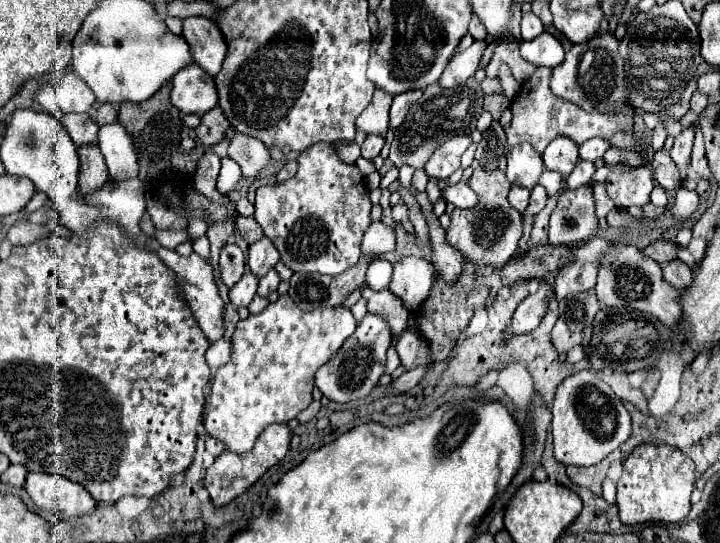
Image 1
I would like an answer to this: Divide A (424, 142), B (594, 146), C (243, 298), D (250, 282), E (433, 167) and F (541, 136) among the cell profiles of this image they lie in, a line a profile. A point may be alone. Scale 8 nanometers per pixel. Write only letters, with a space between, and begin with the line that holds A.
A
B
C D
E
F

